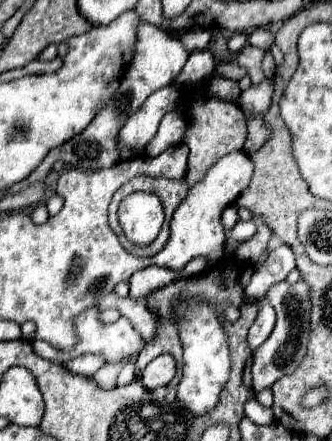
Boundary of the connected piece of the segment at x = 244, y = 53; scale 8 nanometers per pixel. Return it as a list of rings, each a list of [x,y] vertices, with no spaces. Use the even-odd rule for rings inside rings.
[[[244,46],[238,54],[236,54],[236,62],[239,66],[248,68],[252,84],[256,85],[264,80],[264,74],[261,69],[262,58],[264,58],[264,50],[258,50],[254,46]]]

